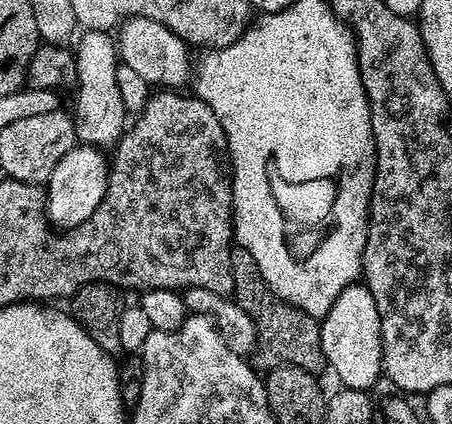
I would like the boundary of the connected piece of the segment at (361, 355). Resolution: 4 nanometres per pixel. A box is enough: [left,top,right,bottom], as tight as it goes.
[321,282,383,390]

